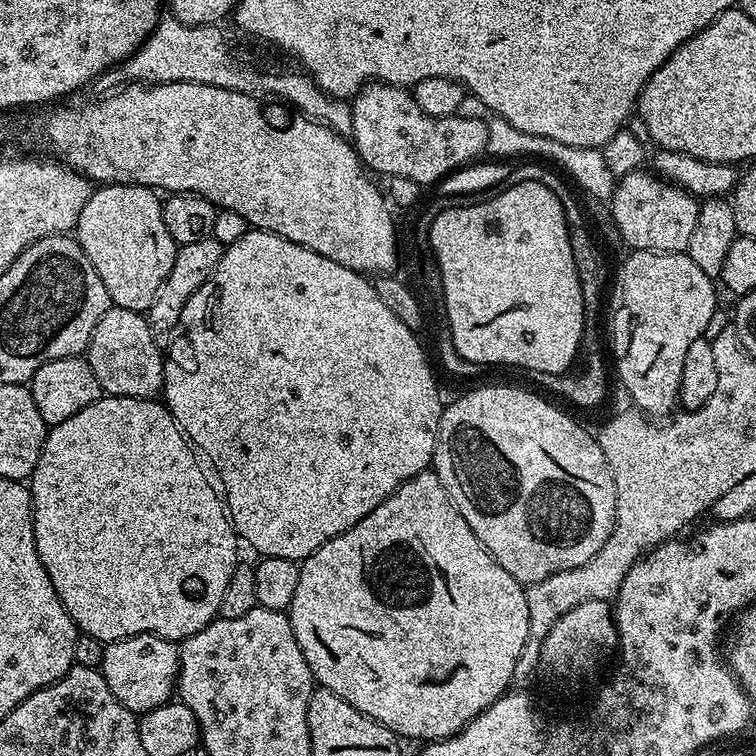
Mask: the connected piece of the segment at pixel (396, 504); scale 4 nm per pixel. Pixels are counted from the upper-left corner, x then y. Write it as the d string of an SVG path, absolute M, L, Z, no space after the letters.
M434 470L414 474L414 478L398 486L398 490L390 494L390 498L370 510L370 514L366 514L362 522L330 538L330 542L318 546L314 554L306 557L300 564L298 587L294 589L292 605L286 611L288 621L292 623L294 638L298 638L298 646L302 646L302 654L312 671L313 681L319 687L338 694L338 698L350 702L354 710L377 720L405 741L431 742L450 738L461 732L474 717L482 714L482 710L486 710L497 698L509 691L514 678L514 666L518 666L518 658L522 654L522 646L526 646L530 630L530 606L526 606L525 585L506 574L506 570L502 570L502 566L498 566L496 559L488 553L486 546L478 542L478 534L474 534L466 518L458 514L450 494L446 494L446 486L442 486Z

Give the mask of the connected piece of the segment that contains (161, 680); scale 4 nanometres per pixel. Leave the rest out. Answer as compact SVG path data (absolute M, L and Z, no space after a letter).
M128 636L124 640L105 643L104 660L99 669L106 678L106 686L114 690L114 698L118 698L118 702L122 702L126 710L143 714L173 699L180 675L180 649L173 641L163 640L160 636Z

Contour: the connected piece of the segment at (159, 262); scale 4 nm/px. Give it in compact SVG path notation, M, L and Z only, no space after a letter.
M106 184L97 187L82 206L74 229L74 239L98 270L109 301L117 308L147 313L158 294L170 266L174 266L177 245L164 221L164 205L153 189L137 184Z

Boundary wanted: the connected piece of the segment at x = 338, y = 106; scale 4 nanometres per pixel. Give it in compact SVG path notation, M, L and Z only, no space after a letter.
M175 18L161 19L156 25L156 29L148 35L147 40L140 45L133 56L129 56L122 65L124 71L124 80L128 82L143 82L145 84L169 84L185 80L186 82L198 82L199 84L209 84L219 88L229 88L235 92L244 92L250 97L261 98L260 96L281 96L288 104L296 107L295 111L301 116L307 116L309 120L316 120L327 128L333 128L334 131L341 134L348 134L352 131L352 109L341 97L328 96L318 85L316 85L311 76L303 71L284 72L281 76L275 76L272 72L255 72L252 68L236 68L232 61L232 56L228 53L228 44L224 41L224 36L220 33L219 27L210 24L183 24L181 20Z

